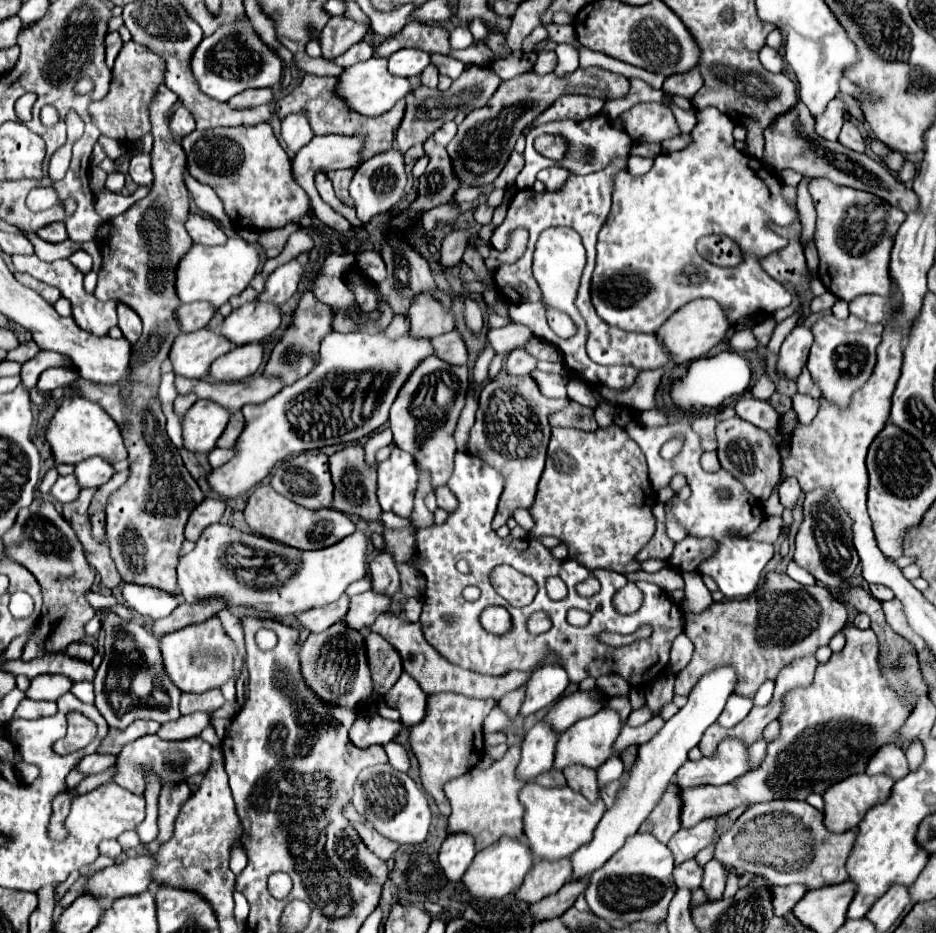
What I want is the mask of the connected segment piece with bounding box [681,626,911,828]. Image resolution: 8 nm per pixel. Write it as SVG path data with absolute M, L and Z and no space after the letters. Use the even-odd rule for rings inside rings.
M849 626L845 632L845 648L829 658L829 662L819 664L815 680L809 688L795 688L783 698L783 712L779 716L779 738L767 746L767 756L759 768L747 772L725 786L697 786L685 788L685 808L681 810L681 826L689 828L703 818L725 814L737 806L753 802L771 802L771 800L807 800L811 792L825 794L827 788L845 780L847 776L865 772L871 756L885 744L899 744L899 730L911 714L911 704L889 686L889 680L883 676L883 670L877 662L877 636L873 630L859 630Z

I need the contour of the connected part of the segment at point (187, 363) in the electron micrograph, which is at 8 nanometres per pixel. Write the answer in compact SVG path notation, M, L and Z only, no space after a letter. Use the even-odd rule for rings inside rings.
M203 328L189 334L179 334L169 352L175 374L185 378L207 378L211 364L233 350L235 344L225 336Z

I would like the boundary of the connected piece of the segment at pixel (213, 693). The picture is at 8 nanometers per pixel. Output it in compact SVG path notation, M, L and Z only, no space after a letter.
M209 690L203 694L181 694L181 712L193 714L193 712L207 712L223 706L223 694L221 690Z

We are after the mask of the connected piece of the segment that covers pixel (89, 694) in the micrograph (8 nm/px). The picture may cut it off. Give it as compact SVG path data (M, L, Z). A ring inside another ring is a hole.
M85 682L85 686L83 686L83 684L75 684L75 686L71 688L71 692L73 692L77 698L81 698L83 702L87 702L87 704L93 704L93 700L95 700L95 690L93 690L93 684L91 684L91 682Z

